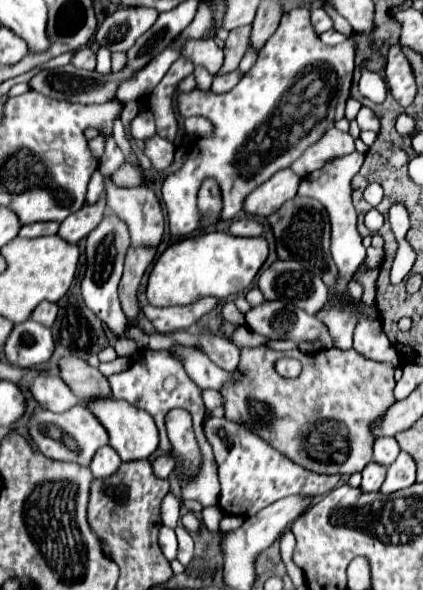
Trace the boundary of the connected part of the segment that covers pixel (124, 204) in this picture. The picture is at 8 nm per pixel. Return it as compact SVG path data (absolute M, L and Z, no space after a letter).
M105 178L105 196L107 196L107 210L117 214L127 224L133 246L157 246L161 242L165 220L163 220L159 198L155 196L149 184L139 184L135 188L123 188L123 186L117 186L111 178Z

